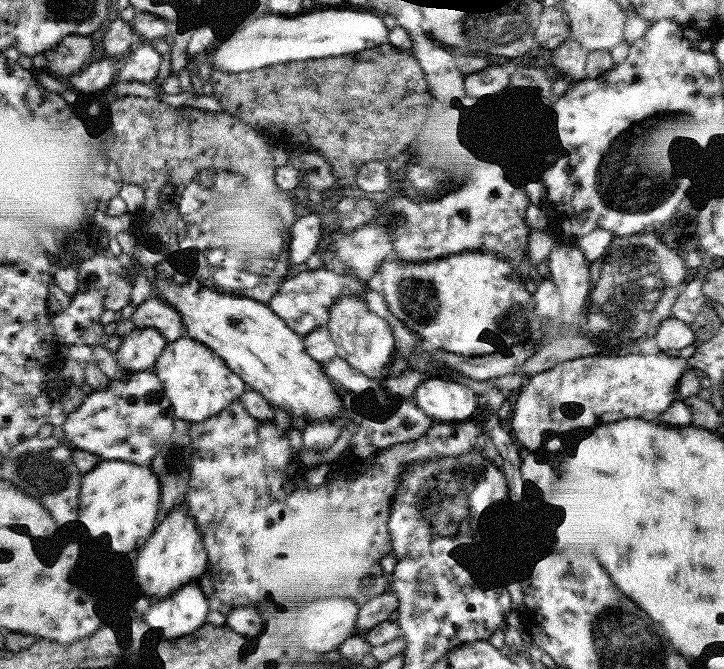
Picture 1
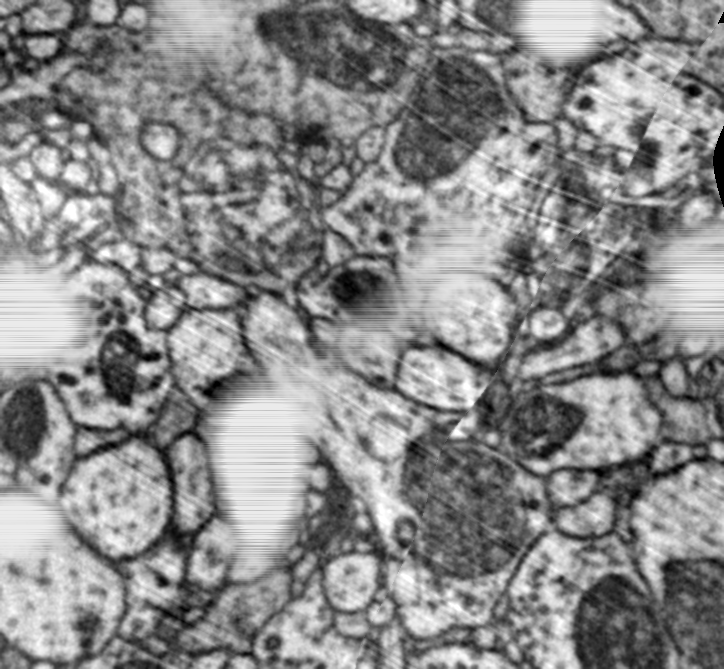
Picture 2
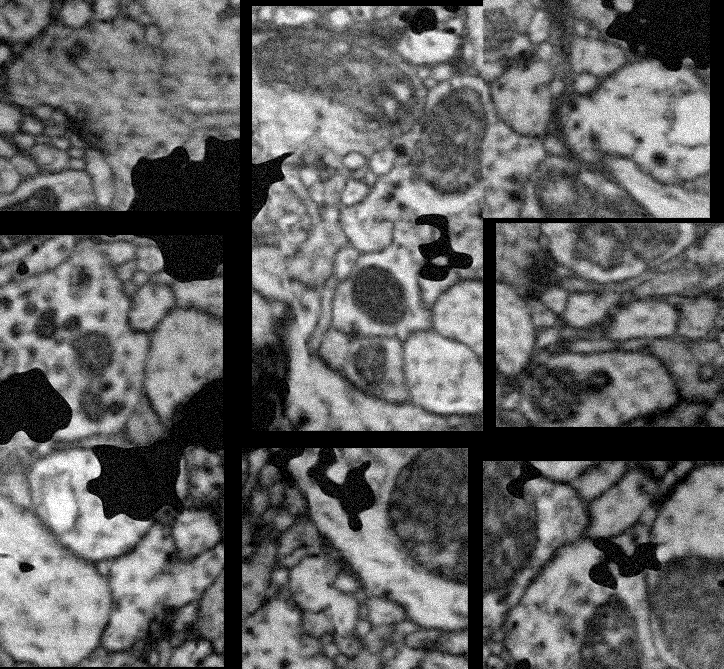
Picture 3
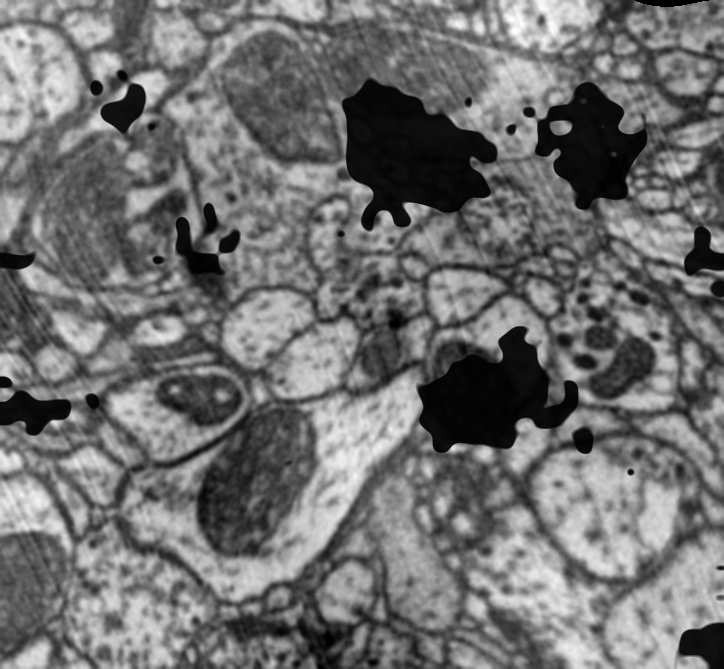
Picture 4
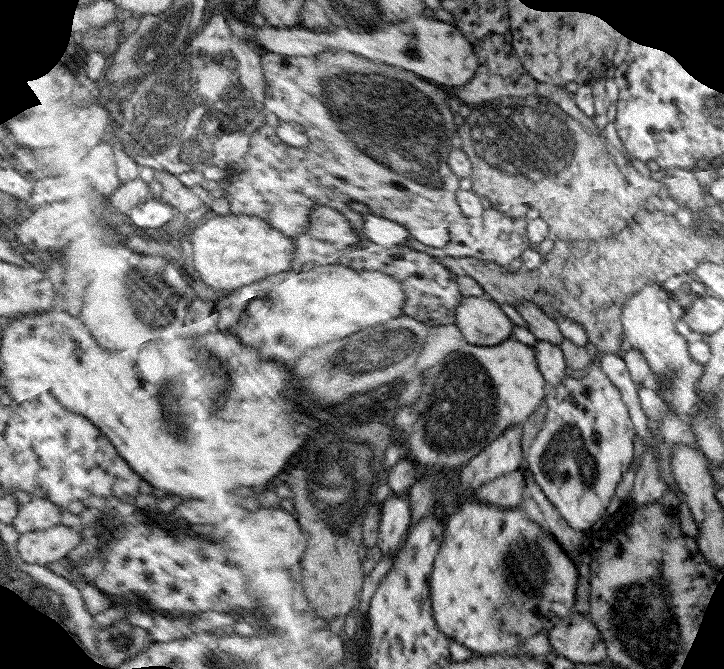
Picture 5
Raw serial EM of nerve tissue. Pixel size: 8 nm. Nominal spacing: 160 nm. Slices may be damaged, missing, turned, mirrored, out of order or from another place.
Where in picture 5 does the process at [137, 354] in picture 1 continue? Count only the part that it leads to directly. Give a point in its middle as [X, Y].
[550, 360]

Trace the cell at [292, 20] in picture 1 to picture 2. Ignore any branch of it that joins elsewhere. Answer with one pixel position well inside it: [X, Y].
[393, 4]

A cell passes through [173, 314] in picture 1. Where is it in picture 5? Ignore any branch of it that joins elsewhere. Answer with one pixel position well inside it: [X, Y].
[484, 323]

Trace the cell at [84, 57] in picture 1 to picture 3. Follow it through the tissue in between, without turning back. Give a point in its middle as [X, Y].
[22, 19]

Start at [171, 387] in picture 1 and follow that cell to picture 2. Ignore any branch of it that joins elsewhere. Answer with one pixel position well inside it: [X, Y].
[208, 363]

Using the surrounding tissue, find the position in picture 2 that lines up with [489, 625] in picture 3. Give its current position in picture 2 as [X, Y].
[481, 605]

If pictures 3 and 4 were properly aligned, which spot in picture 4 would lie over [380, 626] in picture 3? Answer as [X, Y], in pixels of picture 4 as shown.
[301, 614]

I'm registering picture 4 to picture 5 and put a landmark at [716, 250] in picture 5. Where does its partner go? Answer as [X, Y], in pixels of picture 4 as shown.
[629, 112]

